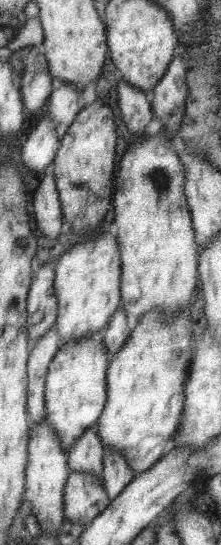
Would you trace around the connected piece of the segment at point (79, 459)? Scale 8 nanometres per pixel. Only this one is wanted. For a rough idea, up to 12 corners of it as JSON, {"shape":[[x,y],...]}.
{"shape":[[97,426],[67,449],[70,469],[101,476],[104,444]]}

